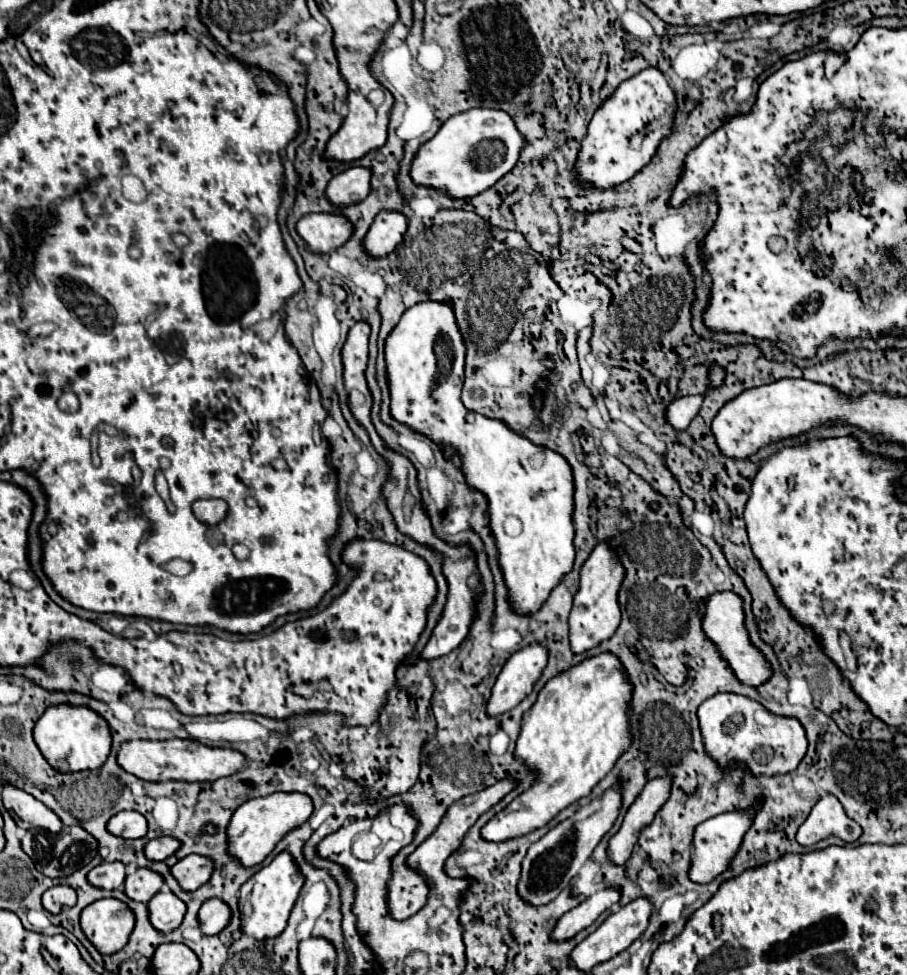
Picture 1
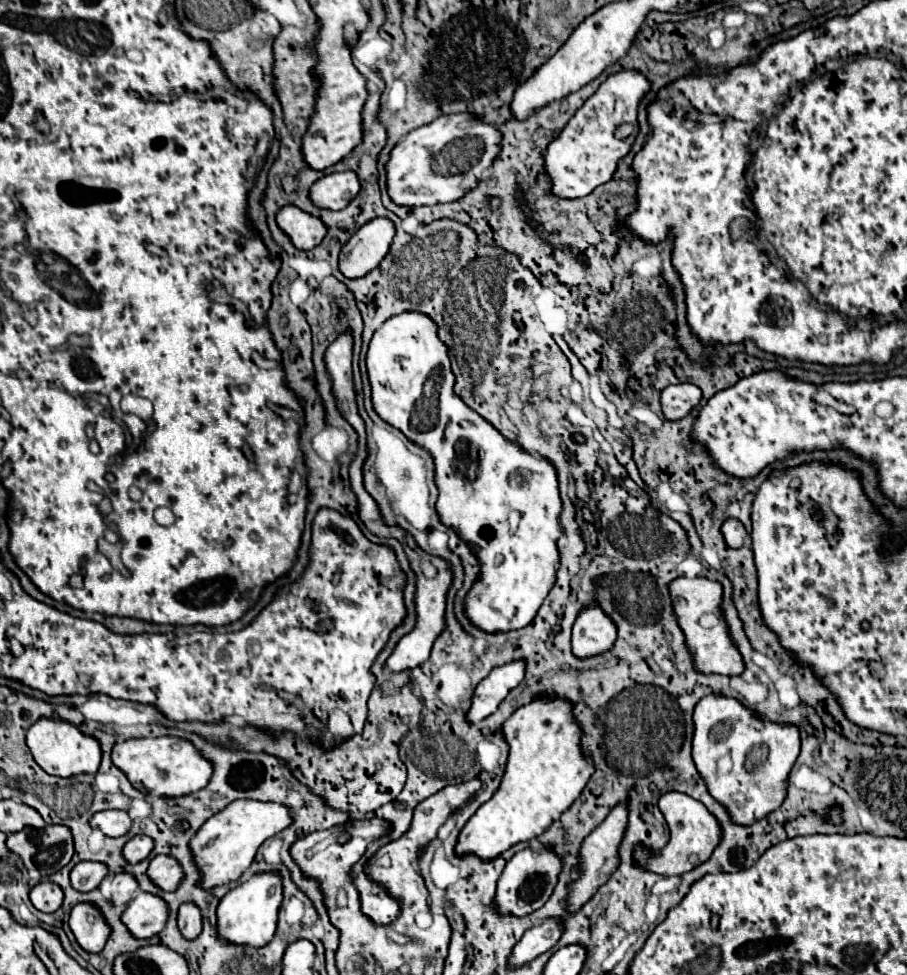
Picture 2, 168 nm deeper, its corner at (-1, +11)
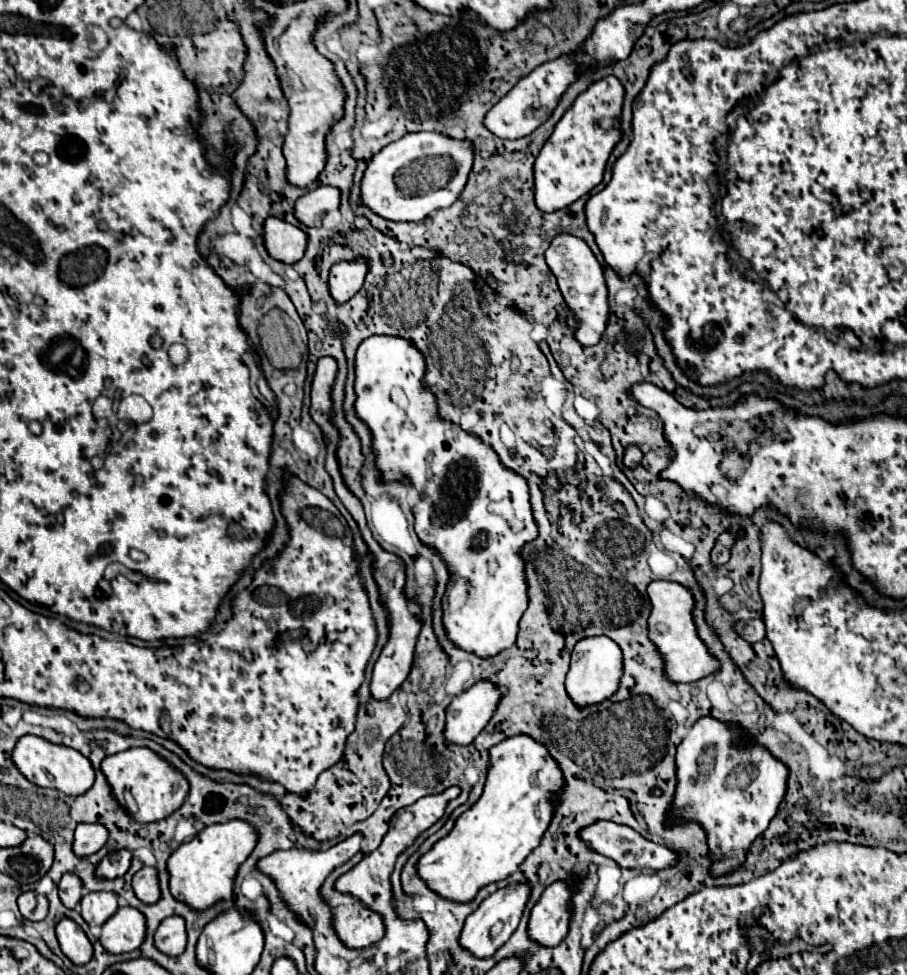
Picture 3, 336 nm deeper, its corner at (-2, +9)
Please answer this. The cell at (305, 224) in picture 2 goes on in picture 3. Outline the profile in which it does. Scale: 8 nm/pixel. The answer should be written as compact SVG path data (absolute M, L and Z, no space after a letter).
M269 216L265 220L265 246L269 254L281 262L295 264L303 258L307 250L307 234L281 218Z

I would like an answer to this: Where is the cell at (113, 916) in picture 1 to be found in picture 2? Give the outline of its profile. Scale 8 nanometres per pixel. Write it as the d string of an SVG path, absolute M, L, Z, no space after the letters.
M76 904L70 912L68 926L76 938L76 942L90 954L102 952L110 926L102 920L100 912L92 904Z

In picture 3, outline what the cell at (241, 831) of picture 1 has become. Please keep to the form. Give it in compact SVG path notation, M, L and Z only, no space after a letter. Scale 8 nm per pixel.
M241 818L203 828L193 840L181 844L167 860L167 868L171 874L171 894L195 910L209 908L221 898L231 898L237 870L253 852L257 842L259 832L255 830L255 826L251 826L251 822Z

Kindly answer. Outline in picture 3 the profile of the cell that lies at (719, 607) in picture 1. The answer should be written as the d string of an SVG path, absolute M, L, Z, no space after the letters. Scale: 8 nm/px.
M659 580L659 582L651 582L647 592L653 604L653 610L649 616L649 638L665 658L667 678L673 682L697 682L709 674L719 672L721 662L713 654L709 654L709 648L697 634L697 628L693 622L695 600L691 590L679 582Z

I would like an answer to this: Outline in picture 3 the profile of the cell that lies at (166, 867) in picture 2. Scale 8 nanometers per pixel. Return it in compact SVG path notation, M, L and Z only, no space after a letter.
M143 866L135 876L133 876L133 890L135 894L147 902L155 904L161 898L161 888L159 888L159 876L153 866Z

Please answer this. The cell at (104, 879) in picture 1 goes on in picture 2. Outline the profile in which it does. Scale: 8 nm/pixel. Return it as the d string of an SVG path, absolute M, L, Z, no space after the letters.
M78 862L70 872L70 884L78 892L90 892L104 880L108 868L98 862Z

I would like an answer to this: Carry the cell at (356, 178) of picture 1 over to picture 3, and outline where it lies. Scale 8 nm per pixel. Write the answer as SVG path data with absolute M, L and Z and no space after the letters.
M319 186L301 196L295 204L295 216L305 226L321 226L321 220L327 212L337 210L341 202L341 190L335 186Z

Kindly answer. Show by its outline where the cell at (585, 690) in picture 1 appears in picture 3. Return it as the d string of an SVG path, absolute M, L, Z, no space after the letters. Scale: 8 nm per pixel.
M529 734L505 738L495 744L489 754L491 768L483 796L473 808L459 816L455 828L421 856L417 864L419 876L431 890L447 900L469 902L485 884L513 874L527 854L539 846L565 786L563 770L559 770L555 758L547 754L547 746L535 742Z

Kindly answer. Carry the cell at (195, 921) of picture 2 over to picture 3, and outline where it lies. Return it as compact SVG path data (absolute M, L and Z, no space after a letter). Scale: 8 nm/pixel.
M169 916L161 922L161 926L155 932L155 946L169 954L169 956L179 956L183 954L187 946L187 928L185 928L185 918L181 916Z

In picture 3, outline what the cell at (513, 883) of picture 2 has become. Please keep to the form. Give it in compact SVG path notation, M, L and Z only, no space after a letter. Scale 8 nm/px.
M515 882L515 884L509 884L509 886L499 888L497 892L489 894L489 898L485 898L479 904L479 908L465 920L465 926L461 932L461 946L471 950L473 956L477 956L477 958L487 958L487 956L495 954L495 950L501 948L509 940L509 936L517 930L523 910L529 902L529 896L531 896L529 882Z

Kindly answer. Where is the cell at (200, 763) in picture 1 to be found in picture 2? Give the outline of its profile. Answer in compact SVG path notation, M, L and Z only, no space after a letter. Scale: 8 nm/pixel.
M174 736L132 738L126 742L118 742L112 748L112 762L126 774L126 778L136 790L148 796L188 796L192 792L202 790L212 776L212 764L206 758L202 758L190 742Z

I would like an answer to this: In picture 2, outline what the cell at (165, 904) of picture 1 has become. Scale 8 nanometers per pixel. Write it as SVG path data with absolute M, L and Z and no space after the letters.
M138 892L138 896L134 896L134 900L130 900L130 904L120 914L120 920L134 938L148 940L164 928L166 916L168 906L162 898L148 892Z

